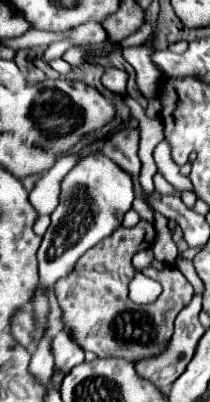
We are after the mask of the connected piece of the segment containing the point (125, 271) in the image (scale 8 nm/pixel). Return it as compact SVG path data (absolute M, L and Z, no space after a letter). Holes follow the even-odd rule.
M139 221L135 227L119 227L113 235L97 243L93 249L83 255L75 267L75 273L63 277L55 285L55 293L63 311L63 323L71 331L73 339L85 349L97 353L97 357L117 355L121 359L149 359L151 355L163 353L171 339L171 329L177 313L187 307L193 297L191 283L183 277L183 273L175 267L145 267L143 275L159 281L163 285L163 293L151 305L137 305L129 299L129 283L137 269L131 263L131 257L149 247L155 241L155 227L149 221ZM117 333L117 347L115 347ZM165 333L165 337L163 337Z

